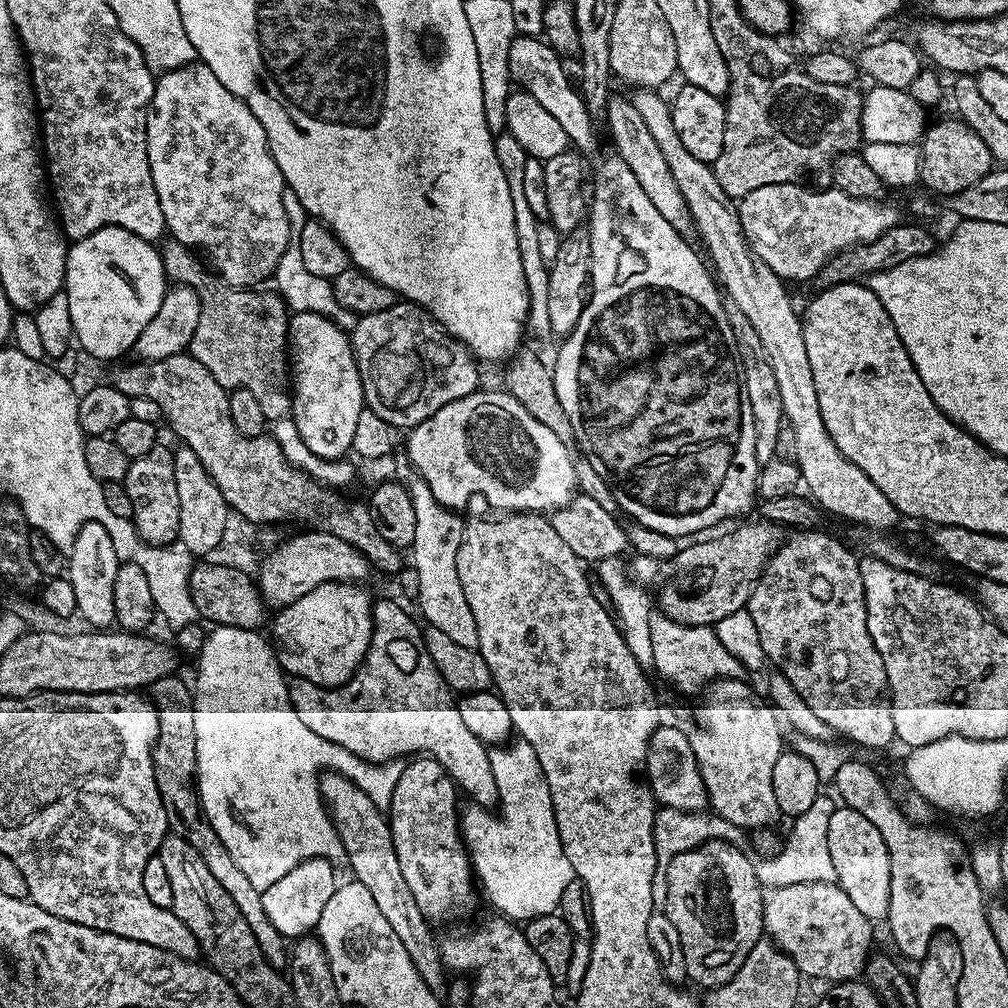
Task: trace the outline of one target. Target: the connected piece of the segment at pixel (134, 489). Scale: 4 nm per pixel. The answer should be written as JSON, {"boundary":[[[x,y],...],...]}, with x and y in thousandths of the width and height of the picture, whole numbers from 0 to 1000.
{"boundary":[[[156,442],[145,450],[134,453],[127,461],[127,469],[121,477],[125,490],[129,490],[131,520],[146,540],[169,540],[179,531],[179,503],[177,502],[177,478],[173,466],[173,448],[169,443]]]}

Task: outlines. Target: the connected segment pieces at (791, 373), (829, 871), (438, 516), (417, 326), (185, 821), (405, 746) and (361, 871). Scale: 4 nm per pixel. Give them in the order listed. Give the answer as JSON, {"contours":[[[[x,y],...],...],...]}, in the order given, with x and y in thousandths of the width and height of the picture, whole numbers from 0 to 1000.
{"contours":[[[[631,89],[628,92],[625,98],[629,109],[637,113],[645,134],[657,148],[657,157],[661,157],[661,165],[665,165],[665,173],[669,173],[669,181],[673,181],[673,188],[677,188],[677,196],[687,209],[689,229],[692,234],[694,230],[695,238],[702,245],[705,263],[721,297],[734,306],[740,315],[744,315],[744,323],[751,328],[756,347],[760,347],[760,355],[768,367],[768,375],[776,391],[778,415],[788,423],[792,441],[789,457],[794,463],[797,483],[802,483],[801,491],[818,509],[826,508],[849,520],[858,520],[865,524],[861,526],[885,526],[891,517],[887,498],[883,498],[883,494],[879,494],[879,490],[875,490],[875,486],[871,486],[871,482],[867,482],[867,478],[863,478],[863,474],[859,474],[847,458],[835,451],[831,442],[827,442],[827,435],[823,435],[819,427],[819,419],[815,419],[815,407],[812,407],[812,387],[808,387],[808,371],[804,367],[804,355],[800,352],[796,313],[778,287],[779,279],[748,252],[738,234],[733,209],[722,203],[725,202],[724,195],[716,185],[712,185],[709,166],[688,157],[688,153],[681,149],[677,137],[673,137],[673,129],[669,127],[666,106],[654,90]]],[[[824,789],[811,790],[808,800],[800,808],[785,814],[786,826],[780,829],[778,841],[768,851],[749,854],[755,878],[765,883],[785,877],[824,877],[828,874],[827,855],[823,852],[823,839],[819,836],[819,823],[823,820],[823,808],[827,801]]],[[[401,462],[397,472],[396,475],[411,501],[411,538],[407,551],[409,560],[413,563],[413,579],[417,582],[417,603],[428,622],[439,625],[447,635],[456,638],[457,641],[472,643],[476,637],[474,621],[462,597],[462,589],[458,589],[458,577],[454,577],[452,561],[452,547],[460,533],[461,517],[456,517],[452,513],[455,511],[449,505],[440,504],[434,498],[425,479],[411,464]]],[[[395,300],[387,308],[356,314],[347,336],[362,402],[390,426],[408,427],[431,407],[438,407],[442,399],[462,395],[477,384],[477,362],[468,348],[408,300]]],[[[172,669],[157,673],[149,681],[149,696],[155,702],[159,727],[153,739],[151,755],[153,756],[153,772],[159,785],[159,791],[165,804],[167,820],[170,828],[185,831],[192,843],[196,843],[200,855],[208,862],[208,867],[232,891],[232,899],[244,911],[244,919],[252,923],[252,931],[256,931],[256,938],[260,938],[260,946],[268,958],[279,962],[285,961],[288,956],[288,940],[284,931],[276,923],[272,923],[272,915],[264,911],[264,903],[260,903],[259,882],[253,881],[236,863],[232,851],[228,851],[228,843],[212,827],[212,819],[202,810],[202,804],[198,801],[198,783],[194,781],[194,733],[192,732],[192,687],[183,675],[178,675],[178,670]]],[[[374,594],[370,598],[369,632],[365,647],[343,678],[336,683],[319,683],[307,675],[291,674],[286,679],[286,691],[292,700],[292,708],[296,708],[296,713],[307,724],[312,724],[315,732],[323,732],[369,758],[382,758],[384,754],[405,752],[410,748],[424,748],[444,765],[459,789],[461,786],[468,790],[469,799],[485,804],[493,801],[496,789],[494,776],[490,776],[487,764],[485,743],[458,716],[453,695],[423,645],[418,620],[409,616],[408,609],[395,596]]],[[[322,765],[318,769],[317,790],[336,827],[343,855],[350,863],[350,870],[359,875],[370,888],[375,903],[383,909],[383,915],[398,932],[399,938],[407,947],[407,952],[415,966],[418,966],[419,972],[429,984],[438,985],[441,981],[444,964],[438,953],[436,936],[427,923],[428,916],[419,907],[407,879],[404,878],[396,858],[394,843],[391,841],[388,816],[380,803],[349,774],[333,766]]]]}

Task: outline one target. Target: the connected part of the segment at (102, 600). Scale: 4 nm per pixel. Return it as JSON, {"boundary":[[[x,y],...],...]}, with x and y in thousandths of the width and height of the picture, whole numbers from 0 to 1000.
{"boundary":[[[90,516],[77,526],[77,534],[70,548],[65,552],[65,573],[71,582],[75,594],[74,606],[84,615],[84,620],[95,625],[107,625],[112,622],[113,609],[113,569],[117,569],[120,557],[105,530],[103,516]]]}

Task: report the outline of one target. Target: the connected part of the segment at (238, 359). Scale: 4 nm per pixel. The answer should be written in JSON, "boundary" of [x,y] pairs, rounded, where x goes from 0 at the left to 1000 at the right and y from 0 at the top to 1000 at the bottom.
{"boundary":[[[164,237],[158,243],[158,248],[164,275],[172,283],[192,287],[198,297],[196,327],[192,327],[192,335],[187,340],[186,348],[196,359],[200,359],[200,363],[204,363],[204,367],[208,367],[208,371],[212,371],[212,379],[216,379],[222,386],[243,385],[248,387],[248,391],[252,391],[252,395],[256,395],[256,399],[260,403],[263,418],[273,419],[285,414],[290,408],[291,399],[291,390],[288,388],[286,346],[288,310],[278,294],[270,288],[257,294],[254,291],[257,289],[228,284],[223,278],[218,277],[213,269],[207,268],[203,259],[191,247],[176,238]]]}

